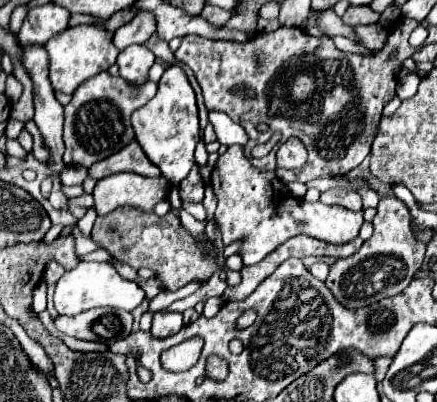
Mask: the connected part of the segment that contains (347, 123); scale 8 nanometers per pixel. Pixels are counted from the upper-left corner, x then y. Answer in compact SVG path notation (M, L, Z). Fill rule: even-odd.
M399 19L389 33L387 45L369 57L343 53L333 45L331 37L309 37L299 27L279 27L273 33L257 33L253 45L183 37L175 57L193 69L203 89L207 111L223 111L247 131L249 141L243 149L251 165L263 171L275 169L283 183L309 183L321 177L347 175L369 155L381 111L395 97L397 77L393 69L413 55L413 47L407 39L415 27L415 19ZM257 53L261 53L263 59L261 69L255 69L255 63L247 61L257 59ZM257 123L267 123L269 131L259 133ZM275 131L283 133L281 143L289 137L303 141L309 151L303 167L291 171L277 169L277 147L263 159L251 157L251 149L269 141Z

